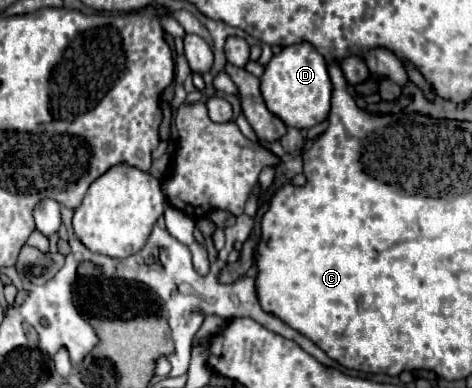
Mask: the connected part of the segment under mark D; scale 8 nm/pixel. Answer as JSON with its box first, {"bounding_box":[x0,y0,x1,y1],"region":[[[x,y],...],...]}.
{"bounding_box":[261,42,331,130],"region":[[[305,42],[281,48],[281,52],[275,54],[265,66],[261,76],[261,94],[267,108],[291,128],[303,130],[323,122],[329,116],[331,102],[331,80],[323,56]]]}

